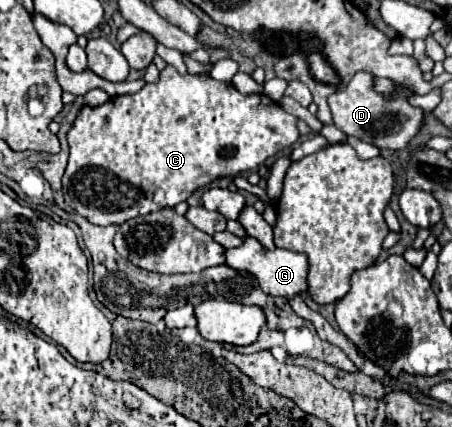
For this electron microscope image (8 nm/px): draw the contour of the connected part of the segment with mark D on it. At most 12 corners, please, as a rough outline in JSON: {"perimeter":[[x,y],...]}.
{"perimeter":[[358,72],[328,96],[334,126],[376,148],[404,150],[424,124],[396,84]]}

